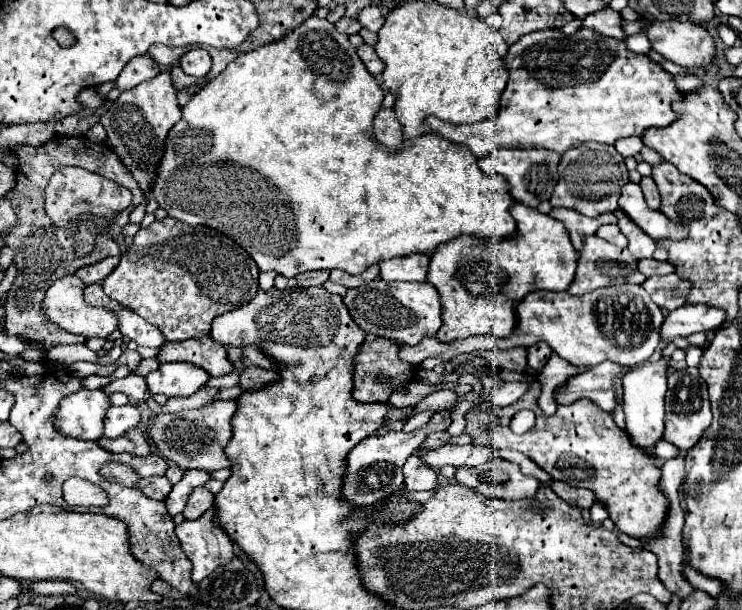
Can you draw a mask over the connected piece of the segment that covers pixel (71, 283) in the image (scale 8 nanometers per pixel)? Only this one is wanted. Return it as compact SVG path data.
M70 275L70 277L62 277L58 279L46 293L46 299L44 299L44 309L46 309L46 315L50 321L54 321L58 327L70 331L70 333L78 333L78 335L84 335L84 333L112 333L118 329L118 315L110 309L104 309L104 307L92 307L84 301L84 283L76 277L76 275Z

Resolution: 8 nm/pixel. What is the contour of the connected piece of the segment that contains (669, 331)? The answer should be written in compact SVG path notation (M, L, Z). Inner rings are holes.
M682 305L670 311L662 325L662 341L672 341L674 337L688 337L692 333L716 331L726 321L726 311L708 305Z

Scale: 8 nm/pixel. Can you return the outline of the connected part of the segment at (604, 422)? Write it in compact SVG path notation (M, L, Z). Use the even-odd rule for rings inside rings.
M532 381L526 397L522 397L516 405L512 405L514 408L505 409L504 414L509 416L503 417L500 427L482 429L484 421L480 411L476 415L466 417L468 421L466 433L474 437L474 445L512 447L516 451L522 451L526 457L530 457L554 479L568 481L576 487L592 489L596 499L608 507L610 519L616 523L616 527L622 533L636 539L650 539L656 533L660 533L670 503L664 491L660 489L662 471L656 465L656 459L638 447L634 449L624 429L620 429L614 423L612 413L602 411L594 401L578 399L572 405L558 405L556 415L546 417L538 407L538 395L540 395L540 383ZM522 409L536 413L536 425L524 435L514 435L508 429L509 422L515 413Z

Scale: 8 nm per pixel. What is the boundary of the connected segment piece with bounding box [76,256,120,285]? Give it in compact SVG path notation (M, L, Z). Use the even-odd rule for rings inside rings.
M120 256L106 257L104 261L100 263L94 263L90 267L82 267L76 271L76 275L86 283L86 285L92 285L92 283L98 283L98 281L104 281L114 269L116 265L120 263Z

